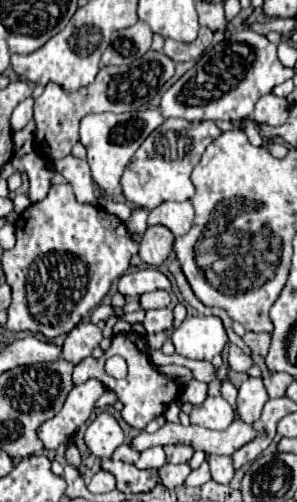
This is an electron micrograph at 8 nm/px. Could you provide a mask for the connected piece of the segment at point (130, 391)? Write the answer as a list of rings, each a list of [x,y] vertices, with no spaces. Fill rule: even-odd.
[[[131,331],[129,333],[123,333],[123,335],[115,335],[113,341],[111,341],[111,347],[103,353],[103,357],[99,359],[93,359],[93,357],[87,357],[83,359],[79,365],[75,365],[75,371],[73,371],[73,383],[79,385],[79,383],[85,383],[87,379],[99,379],[103,383],[105,389],[113,391],[117,395],[117,399],[123,403],[123,411],[121,411],[121,419],[133,427],[133,429],[145,429],[149,421],[153,421],[155,417],[163,415],[167,405],[171,405],[173,401],[177,401],[183,393],[183,385],[179,385],[175,379],[169,379],[165,377],[163,373],[159,373],[159,369],[151,363],[149,359],[149,345],[145,339],[135,339],[131,337]],[[111,355],[121,355],[125,357],[127,365],[129,365],[129,373],[125,379],[113,379],[105,373],[103,365],[105,361],[111,357]]]

